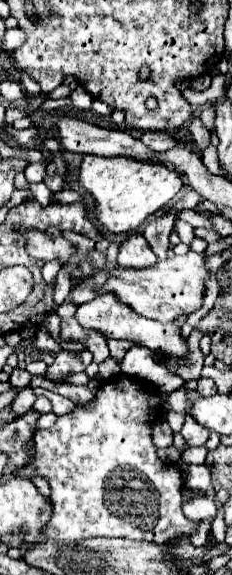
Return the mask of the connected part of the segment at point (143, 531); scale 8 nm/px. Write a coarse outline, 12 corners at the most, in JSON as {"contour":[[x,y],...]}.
{"contour":[[128,375],[36,431],[46,539],[202,547]]}

